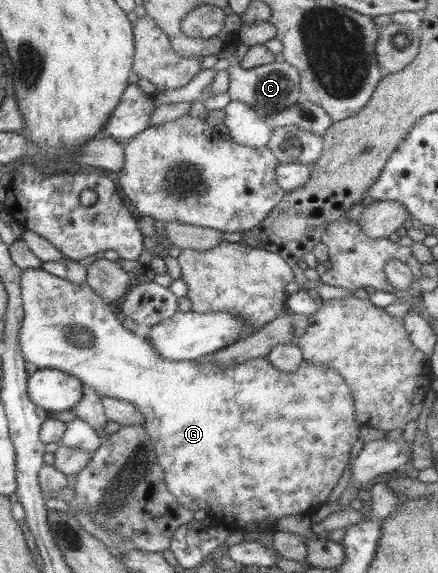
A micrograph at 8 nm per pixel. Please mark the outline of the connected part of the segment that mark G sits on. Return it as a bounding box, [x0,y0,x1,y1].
[19,269,360,530]

